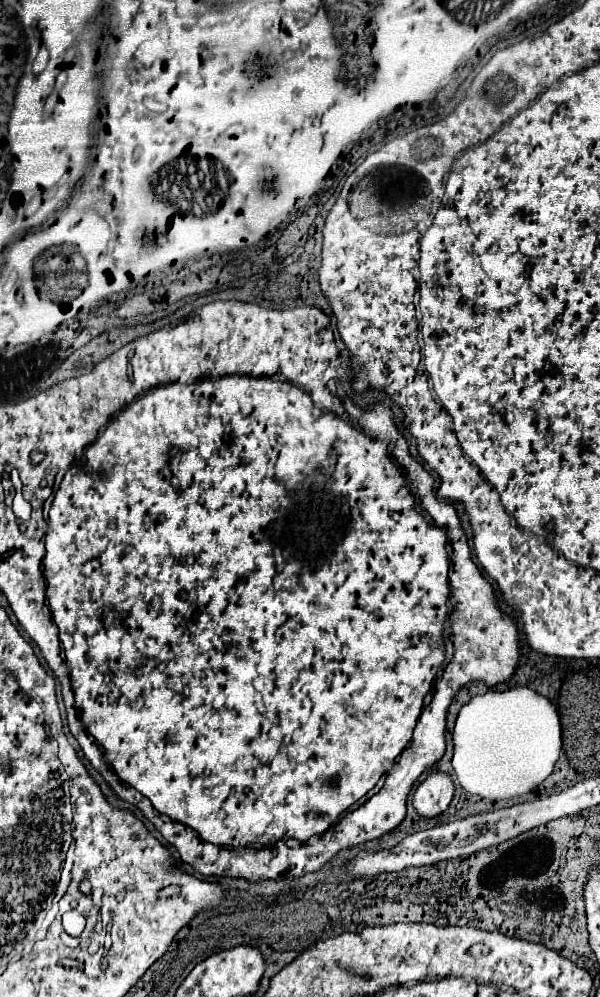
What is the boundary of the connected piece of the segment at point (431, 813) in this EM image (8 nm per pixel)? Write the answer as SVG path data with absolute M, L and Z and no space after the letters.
M429 774L413 794L413 806L419 816L435 818L447 810L453 800L453 782L449 774Z

